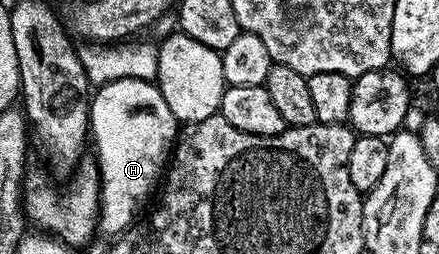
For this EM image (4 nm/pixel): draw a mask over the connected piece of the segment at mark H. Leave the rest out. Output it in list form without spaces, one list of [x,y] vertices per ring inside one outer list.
[[[114,80],[94,93],[89,136],[93,144],[95,140],[94,155],[99,166],[100,233],[115,238],[136,223],[137,217],[148,207],[147,195],[155,187],[156,191],[164,179],[180,131],[180,122],[169,110],[155,82]]]

